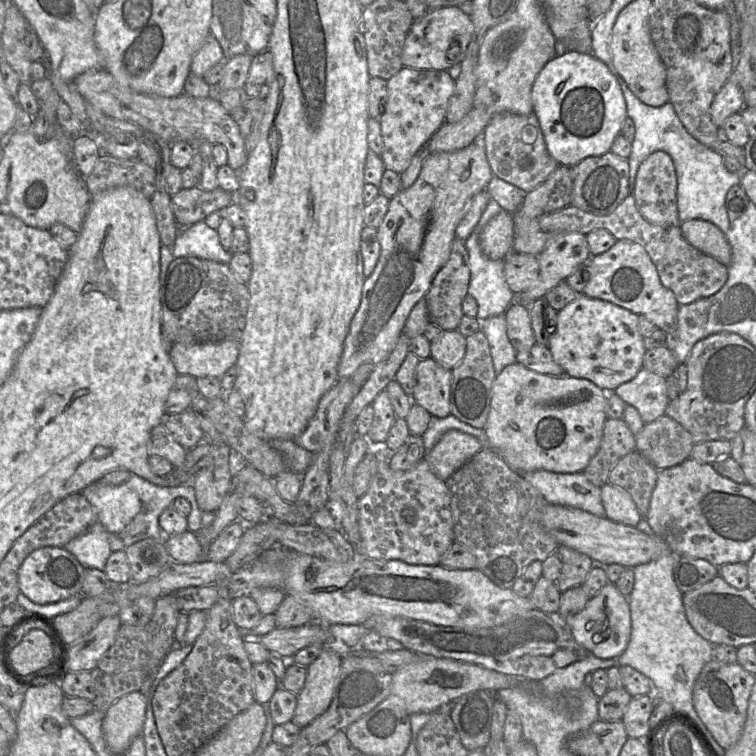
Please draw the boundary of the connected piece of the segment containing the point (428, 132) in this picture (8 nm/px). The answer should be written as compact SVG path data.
M403 67L387 81L388 98L384 114L379 119L383 139L380 157L386 169L402 174L409 167L417 151L427 145L446 121L448 103L454 87L455 81L447 70Z

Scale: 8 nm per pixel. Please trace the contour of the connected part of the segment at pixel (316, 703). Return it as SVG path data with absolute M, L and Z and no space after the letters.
M325 647L307 667L306 681L297 695L297 705L291 720L300 729L305 728L328 709L341 663L342 656L338 651Z

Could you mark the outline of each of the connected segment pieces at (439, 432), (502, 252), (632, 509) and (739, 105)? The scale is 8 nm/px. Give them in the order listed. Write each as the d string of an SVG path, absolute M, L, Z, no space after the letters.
M451 414L445 418L439 418L431 415L429 426L422 435L426 454L435 446L435 444L447 431L453 429L476 437L483 444L483 447L488 447L488 439L484 429L475 428Z
M502 210L482 230L479 243L482 252L491 260L500 260L513 251L515 234L514 213Z
M608 482L601 488L601 500L609 520L636 527L642 519L630 494Z
M728 80L711 104L711 119L716 126L722 128L728 117L740 112L744 106L741 88L733 80Z

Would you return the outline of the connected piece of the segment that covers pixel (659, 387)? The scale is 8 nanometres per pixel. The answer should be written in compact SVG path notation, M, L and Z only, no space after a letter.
M642 368L629 382L614 390L626 404L635 407L643 422L650 423L665 415L669 403L666 378Z

